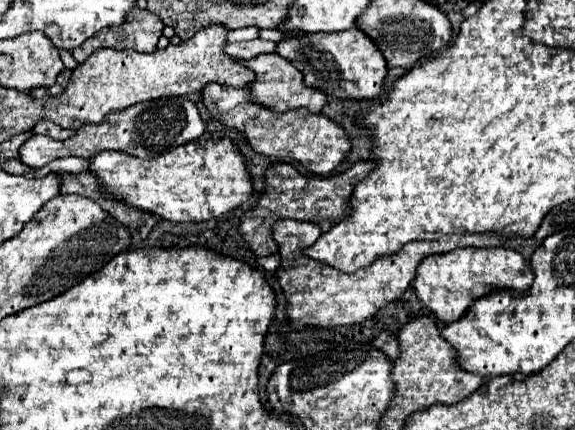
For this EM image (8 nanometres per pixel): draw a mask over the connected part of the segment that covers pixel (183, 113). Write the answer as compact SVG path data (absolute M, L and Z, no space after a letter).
M163 97L163 99L131 105L119 113L111 113L99 125L83 125L67 141L55 141L51 137L33 135L31 139L27 139L21 145L19 157L21 157L21 163L25 163L27 167L33 167L33 169L43 167L57 157L69 157L69 155L95 157L95 153L101 153L105 149L125 151L129 155L149 159L149 157L157 157L165 151L171 151L177 145L195 141L203 133L205 133L203 119L201 119L195 103L189 97Z

